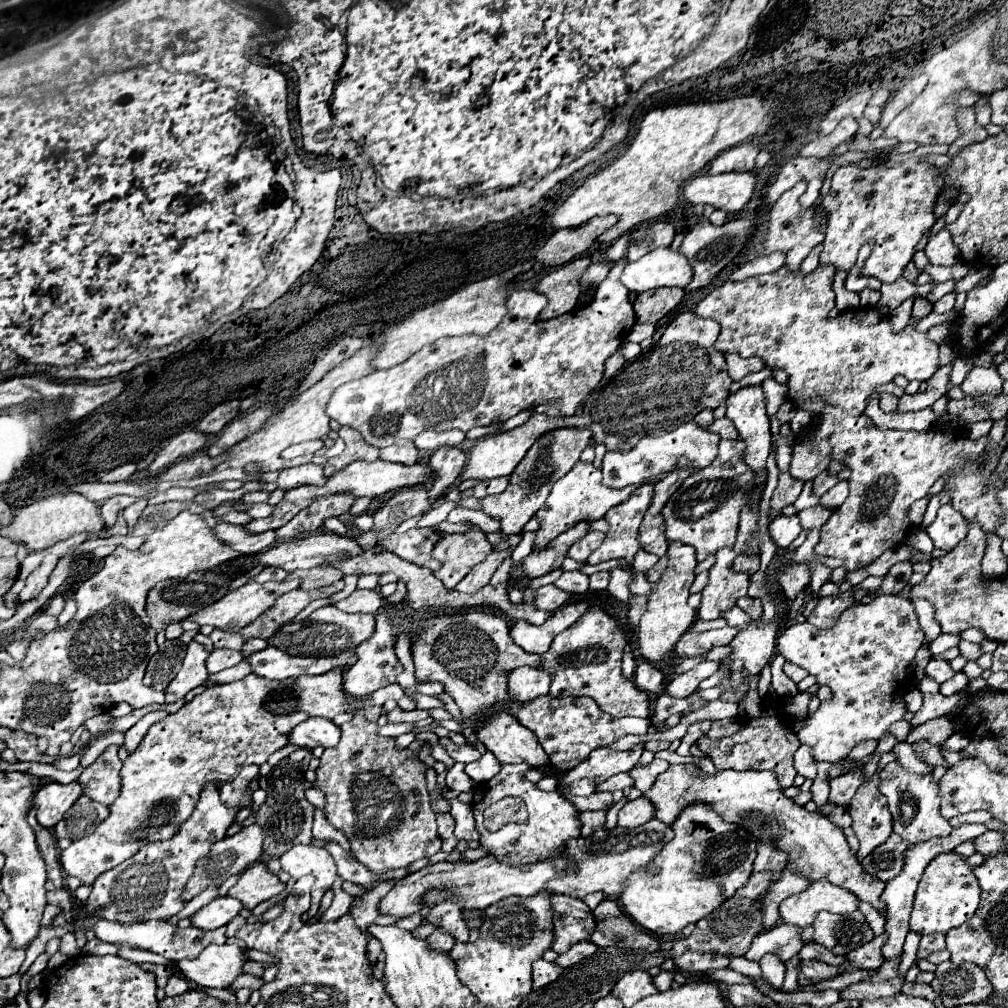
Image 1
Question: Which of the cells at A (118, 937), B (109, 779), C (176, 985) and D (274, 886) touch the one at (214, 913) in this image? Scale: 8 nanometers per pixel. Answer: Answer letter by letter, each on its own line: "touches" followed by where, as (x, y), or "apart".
A: touches (207, 930)
B: apart
C: apart
D: touches (237, 899)

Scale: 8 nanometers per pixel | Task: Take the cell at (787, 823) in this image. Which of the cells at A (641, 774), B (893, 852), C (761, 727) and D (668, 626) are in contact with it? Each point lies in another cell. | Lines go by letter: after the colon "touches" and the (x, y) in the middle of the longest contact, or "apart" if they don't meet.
A: touches (656, 779)
B: touches (870, 873)
C: touches (755, 770)
D: apart

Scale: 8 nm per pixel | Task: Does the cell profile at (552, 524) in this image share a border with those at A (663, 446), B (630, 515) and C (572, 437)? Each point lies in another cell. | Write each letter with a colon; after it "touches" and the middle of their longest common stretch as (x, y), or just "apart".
A: touches (612, 487)
B: touches (619, 502)
C: touches (552, 487)

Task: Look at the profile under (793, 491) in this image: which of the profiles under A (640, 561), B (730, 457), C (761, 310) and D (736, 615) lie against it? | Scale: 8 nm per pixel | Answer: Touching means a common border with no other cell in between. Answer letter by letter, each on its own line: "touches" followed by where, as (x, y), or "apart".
A: apart
B: apart
C: touches (796, 478)
D: apart

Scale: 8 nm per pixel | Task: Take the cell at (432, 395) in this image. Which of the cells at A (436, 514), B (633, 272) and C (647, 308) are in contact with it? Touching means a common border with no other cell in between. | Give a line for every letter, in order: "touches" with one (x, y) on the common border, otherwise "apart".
A: apart
B: touches (620, 279)
C: touches (634, 312)

